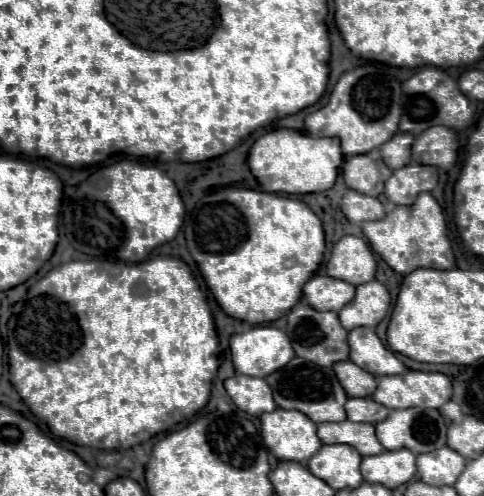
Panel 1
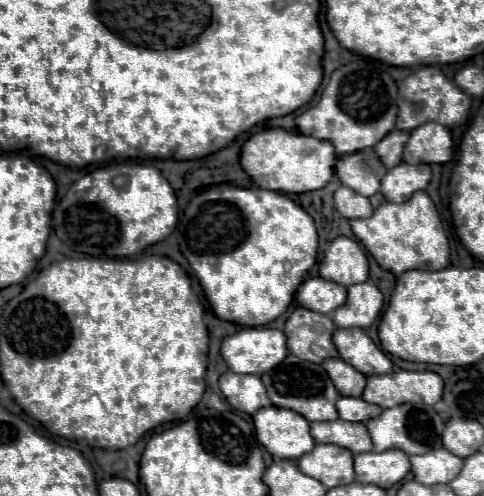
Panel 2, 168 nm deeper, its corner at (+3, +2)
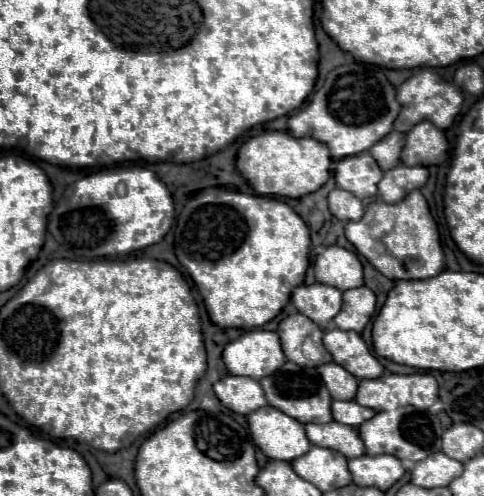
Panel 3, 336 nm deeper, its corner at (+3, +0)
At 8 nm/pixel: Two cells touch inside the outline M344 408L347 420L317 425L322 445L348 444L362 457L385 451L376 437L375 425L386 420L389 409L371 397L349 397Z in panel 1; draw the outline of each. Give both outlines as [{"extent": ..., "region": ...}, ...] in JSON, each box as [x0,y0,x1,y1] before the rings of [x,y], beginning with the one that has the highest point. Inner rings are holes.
[{"extent":[344,397,389,424],"region":[[[349,397],[344,404],[347,419],[351,422],[379,424],[386,420],[389,409],[383,404],[378,404],[371,397]]]},{"extent":[317,420,385,456],"region":[[[344,420],[343,422],[323,422],[317,425],[317,434],[322,442],[322,445],[328,444],[348,444],[363,456],[376,455],[385,451],[376,437],[375,425],[370,423],[351,422]]]}]

